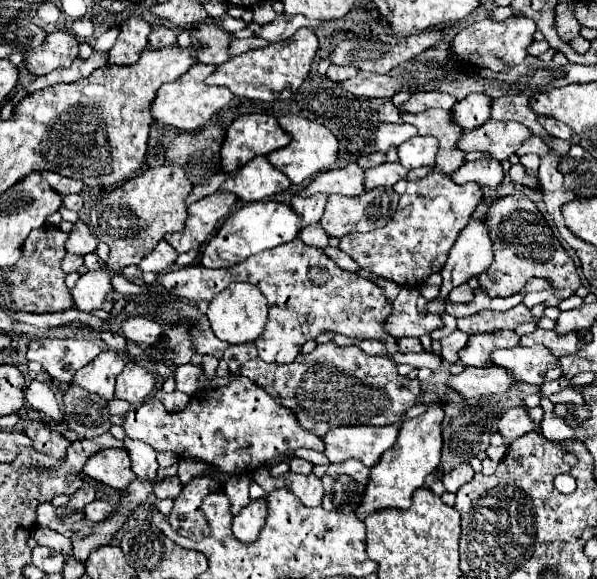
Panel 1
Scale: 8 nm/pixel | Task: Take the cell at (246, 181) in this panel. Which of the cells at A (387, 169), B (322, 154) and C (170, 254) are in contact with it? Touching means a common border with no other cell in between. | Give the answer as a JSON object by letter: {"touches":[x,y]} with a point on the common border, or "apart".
{"A":"apart","B":{"touches":[280,170]},"C":"apart"}

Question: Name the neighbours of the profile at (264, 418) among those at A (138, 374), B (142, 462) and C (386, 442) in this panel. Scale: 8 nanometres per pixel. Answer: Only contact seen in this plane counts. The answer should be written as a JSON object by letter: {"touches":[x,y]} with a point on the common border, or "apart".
{"A":{"touches":[140,402]},"B":{"touches":[143,441]},"C":{"touches":[324,444]}}

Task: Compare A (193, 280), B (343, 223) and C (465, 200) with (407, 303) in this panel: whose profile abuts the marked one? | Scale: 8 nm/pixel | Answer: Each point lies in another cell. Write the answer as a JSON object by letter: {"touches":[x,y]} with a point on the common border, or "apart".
{"A":{"touches":[386,322]},"B":"apart","C":{"touches":[409,287]}}

